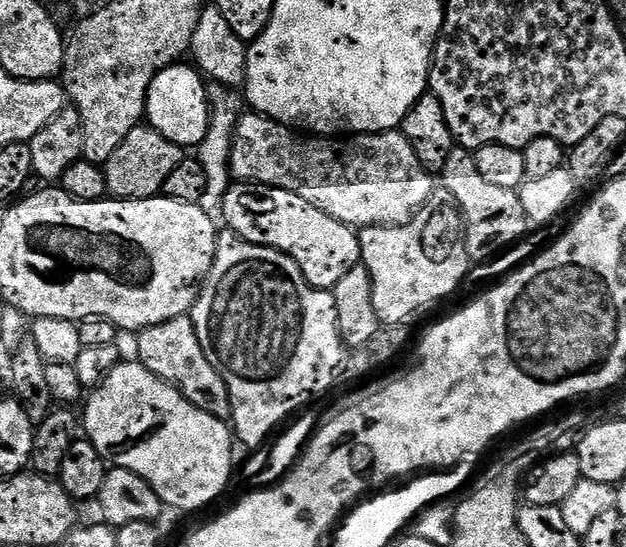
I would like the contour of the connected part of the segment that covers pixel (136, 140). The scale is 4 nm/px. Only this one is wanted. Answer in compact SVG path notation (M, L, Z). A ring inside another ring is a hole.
M140 123L133 127L133 131L129 131L129 135L125 135L121 147L113 151L113 156L103 166L108 194L116 201L158 197L165 187L165 179L169 179L170 173L177 168L177 163L183 161L184 156L184 146L169 143L165 135L161 135L146 123Z

